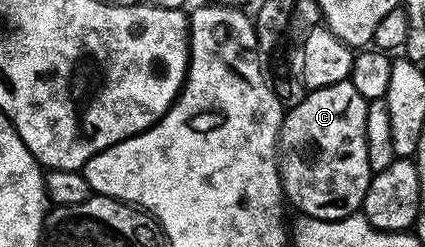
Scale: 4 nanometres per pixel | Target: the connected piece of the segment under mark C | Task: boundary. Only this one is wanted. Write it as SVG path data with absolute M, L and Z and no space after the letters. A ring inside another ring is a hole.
M350 79L341 83L333 83L329 87L321 87L320 89L312 89L301 99L301 103L297 103L297 107L287 109L283 114L283 126L279 128L279 177L283 181L283 195L288 202L291 201L299 208L298 212L305 217L313 219L325 219L326 221L336 221L342 217L348 217L351 213L360 212L363 200L367 194L367 188L372 179L372 171L369 167L369 155L365 147L365 115L367 114L367 101L361 95L361 91L357 91L357 87L353 87Z

